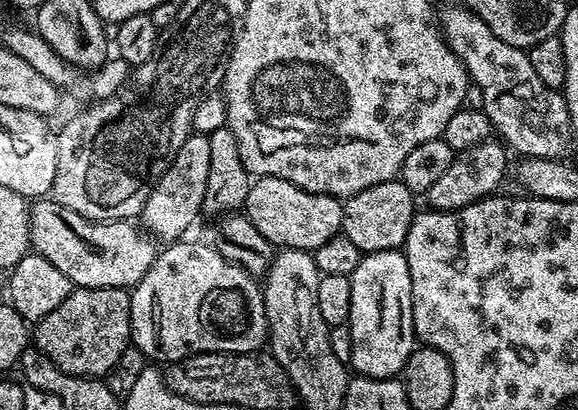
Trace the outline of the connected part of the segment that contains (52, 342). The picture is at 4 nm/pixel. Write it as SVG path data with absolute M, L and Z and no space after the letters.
M75 288L57 310L49 310L49 314L38 320L33 328L33 344L48 360L46 363L59 368L67 376L106 377L113 362L121 358L131 343L131 293L126 288Z

